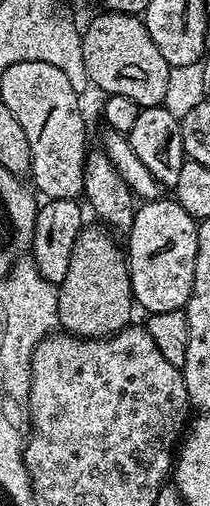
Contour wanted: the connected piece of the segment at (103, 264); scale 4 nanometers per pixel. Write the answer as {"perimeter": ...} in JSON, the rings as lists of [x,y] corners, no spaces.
{"perimeter":[[[103,225],[85,226],[78,241],[74,245],[74,254],[70,257],[70,269],[66,269],[66,277],[58,284],[58,317],[60,327],[67,334],[79,335],[82,339],[103,339],[129,326],[133,322],[132,282],[128,272],[128,256],[125,248],[116,244],[117,236]]]}

